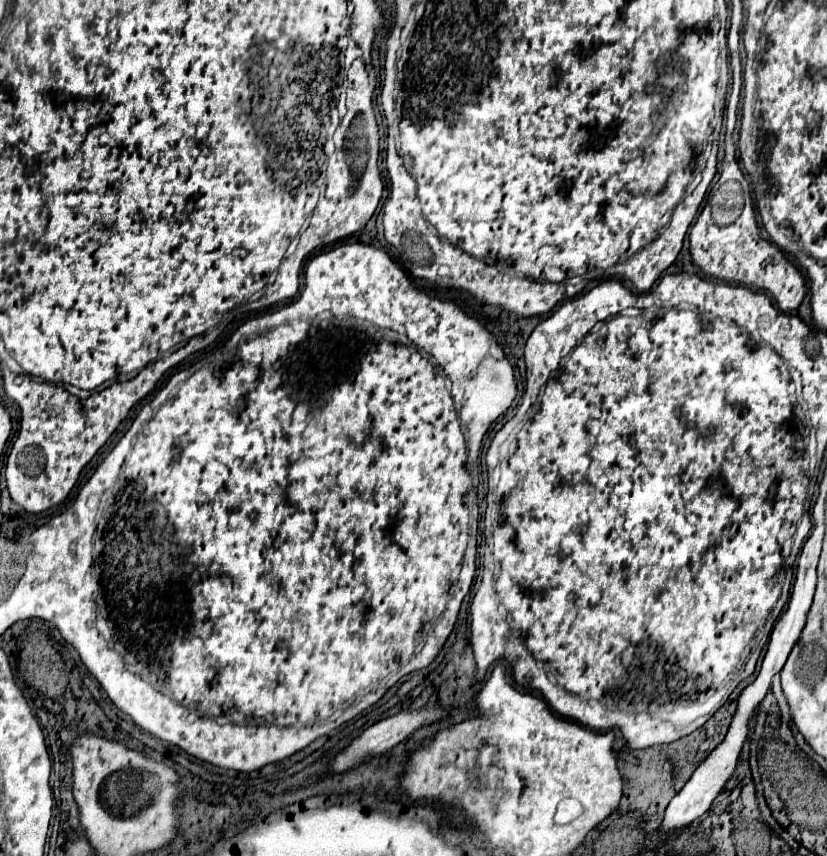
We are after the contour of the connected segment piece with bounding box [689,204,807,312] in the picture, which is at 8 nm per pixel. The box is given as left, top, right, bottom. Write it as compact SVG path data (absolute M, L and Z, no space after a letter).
M747 204L741 216L737 218L737 222L725 228L717 226L709 218L707 212L701 214L695 226L691 228L689 242L691 242L691 258L695 266L699 266L709 278L751 286L757 290L767 290L767 294L771 294L777 300L783 312L797 310L807 294L803 274L785 258L781 248L761 238L761 230L755 220L753 204Z

